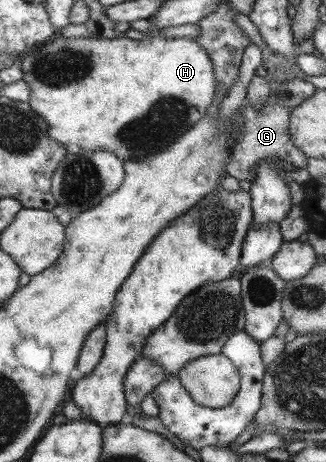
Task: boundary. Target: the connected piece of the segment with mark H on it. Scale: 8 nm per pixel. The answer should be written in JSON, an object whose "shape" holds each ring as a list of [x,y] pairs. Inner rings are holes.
{"shape":[[[158,30],[148,36],[145,35],[141,40],[131,40],[124,35],[119,35],[115,39],[57,36],[57,41],[54,41],[53,38],[52,41],[37,45],[29,54],[21,57],[20,65],[23,76],[25,76],[24,81],[31,86],[31,100],[28,103],[31,104],[33,111],[36,111],[49,124],[51,140],[55,140],[65,148],[69,145],[75,145],[85,151],[111,151],[113,155],[117,156],[117,159],[121,159],[122,163],[129,161],[129,159],[135,159],[135,157],[137,159],[145,157],[143,153],[137,153],[137,143],[151,145],[151,149],[155,152],[175,143],[181,138],[181,135],[191,130],[199,122],[205,109],[213,101],[213,65],[212,61],[209,60],[208,53],[205,53],[205,49],[187,37],[163,38],[163,36],[159,36]]]}

